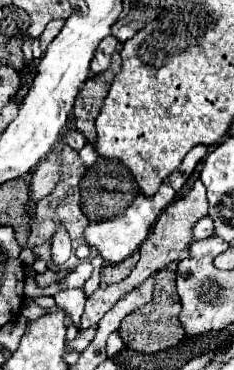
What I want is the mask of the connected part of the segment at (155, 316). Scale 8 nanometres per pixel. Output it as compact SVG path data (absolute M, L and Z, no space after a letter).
M163 269L155 275L155 291L153 291L151 303L127 315L121 327L117 329L117 335L123 339L125 347L133 351L155 353L155 351L177 345L185 337L181 323L177 323L179 321L177 315L179 315L179 301L177 301L177 291L175 291L175 273L171 273L169 269Z

